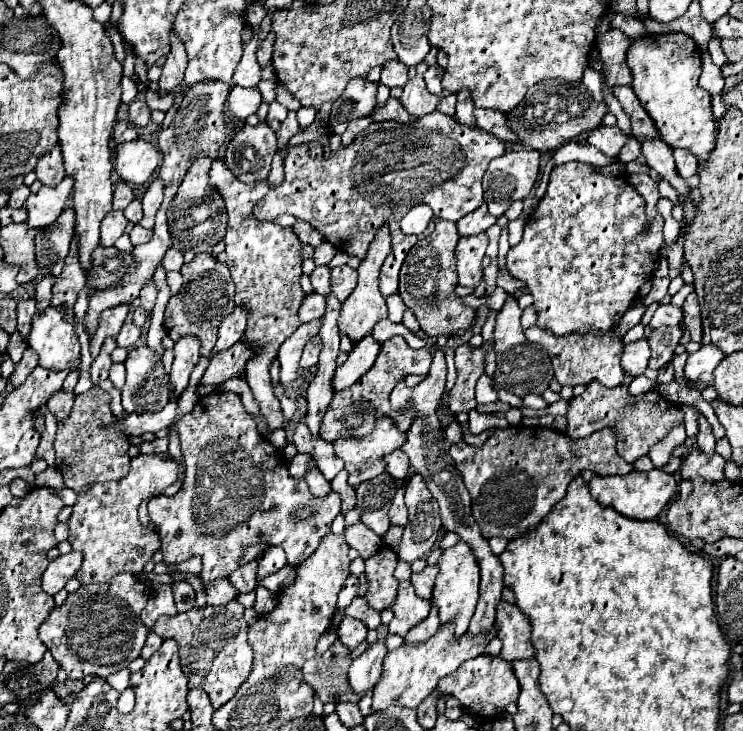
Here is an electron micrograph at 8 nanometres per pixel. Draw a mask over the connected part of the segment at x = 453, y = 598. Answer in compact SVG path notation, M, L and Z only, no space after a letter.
M460 540L456 546L442 552L438 566L440 566L440 572L436 578L432 604L436 604L440 610L440 622L442 624L452 622L456 626L456 636L462 636L468 630L470 618L472 618L476 602L478 602L478 584L480 584L478 560L476 560L474 552L470 552L470 546L464 540Z

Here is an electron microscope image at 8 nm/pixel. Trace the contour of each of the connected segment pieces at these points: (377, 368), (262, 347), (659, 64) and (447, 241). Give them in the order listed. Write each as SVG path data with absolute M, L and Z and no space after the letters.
M394 336L390 340L386 340L382 344L382 350L378 354L376 364L350 388L336 392L334 400L330 404L330 408L324 414L324 420L320 424L320 438L324 438L326 442L334 442L340 438L360 438L366 436L366 432L370 432L376 424L376 418L382 414L388 416L398 416L394 418L396 424L400 424L398 428L408 430L410 424L414 422L414 410L408 408L406 412L392 412L390 408L390 392L392 388L404 380L410 374L418 374L418 376L426 376L430 370L434 358L434 350L412 350L406 340L402 336Z
M216 160L212 164L210 170L210 184L222 194L224 204L226 204L226 212L228 212L228 228L226 228L226 266L230 268L232 280L236 284L236 306L244 306L248 312L248 326L244 332L244 340L250 344L250 348L254 350L254 356L246 362L246 382L252 388L252 394L256 398L256 402L260 404L260 414L268 420L268 432L266 436L270 436L270 432L274 428L282 426L282 408L280 408L280 400L274 394L274 386L270 382L270 364L276 360L278 356L278 348L282 346L282 342L292 336L296 332L296 328L300 326L298 320L298 308L302 304L302 288L300 288L300 278L302 278L302 244L298 240L298 236L294 234L292 228L282 228L276 226L274 222L260 222L254 218L252 208L258 202L258 198L264 198L268 192L268 182L252 182L252 184L244 184L240 182L220 160Z
M682 32L660 34L632 42L628 50L628 66L632 68L632 88L654 120L660 140L670 148L686 148L698 156L700 168L708 162L716 144L716 122L712 116L712 98L698 86L702 56L694 40Z
M438 220L434 232L408 252L400 270L400 296L430 338L454 336L460 330L470 330L476 322L476 310L462 304L454 292L458 286L458 276L454 276L454 248L458 238L454 222Z

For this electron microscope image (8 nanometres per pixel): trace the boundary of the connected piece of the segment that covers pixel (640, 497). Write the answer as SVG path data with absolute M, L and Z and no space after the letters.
M658 468L650 472L630 472L624 476L594 476L588 486L590 486L592 498L600 506L610 506L622 516L628 516L634 520L654 520L662 512L662 508L674 498L678 488L674 476Z

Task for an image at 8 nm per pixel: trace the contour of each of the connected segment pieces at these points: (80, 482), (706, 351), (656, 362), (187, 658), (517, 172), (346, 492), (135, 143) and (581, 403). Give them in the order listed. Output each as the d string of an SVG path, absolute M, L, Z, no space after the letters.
M100 386L90 388L84 394L78 394L74 400L74 408L70 416L58 424L56 434L56 468L64 476L66 488L72 488L76 494L84 492L86 486L108 482L108 480L122 480L130 470L130 440L122 436L122 432L104 430L104 426L112 426L116 422L110 410L110 394L104 392Z
M702 346L698 352L688 354L688 362L686 362L686 378L688 380L702 380L706 384L712 382L712 372L714 368L724 360L724 352L720 348L710 346Z
M678 326L674 328L658 328L652 330L648 344L652 350L652 358L650 358L650 368L662 368L664 364L668 364L674 358L674 350L678 346L678 340L682 336L682 330Z
M232 600L222 608L202 606L178 616L160 616L152 630L164 640L174 638L178 642L182 670L188 676L188 690L202 688L208 692L212 706L218 710L234 696L234 692L238 692L250 674L254 652L246 640L246 628L244 606L238 600Z
M516 150L516 152L506 152L500 158L494 158L482 180L484 202L490 214L502 216L512 202L528 198L538 180L538 172L540 172L540 152L538 150Z
M342 470L334 480L332 480L332 490L336 490L342 496L342 514L346 514L348 510L354 508L354 488L346 482L348 480L348 472Z
M138 138L116 146L114 170L126 184L144 184L160 162L160 152L146 140Z
M592 382L592 384L588 384L588 390L582 396L576 396L570 400L570 410L568 410L566 418L568 418L566 434L572 438L590 436L592 432L604 427L614 428L618 454L626 462L636 462L638 458L646 456L650 446L654 446L658 440L662 440L672 426L682 422L682 412L680 412L680 408L662 400L660 394L654 390L644 396L632 396L626 386L606 388L598 382Z

